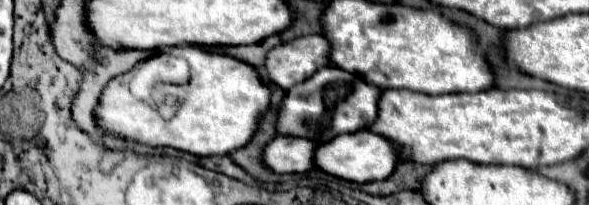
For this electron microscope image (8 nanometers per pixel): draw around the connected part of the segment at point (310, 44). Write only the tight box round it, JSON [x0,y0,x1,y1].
[259,35,331,89]

